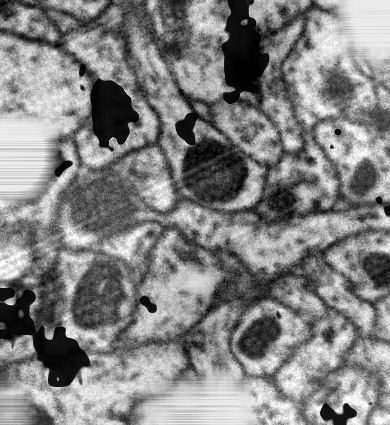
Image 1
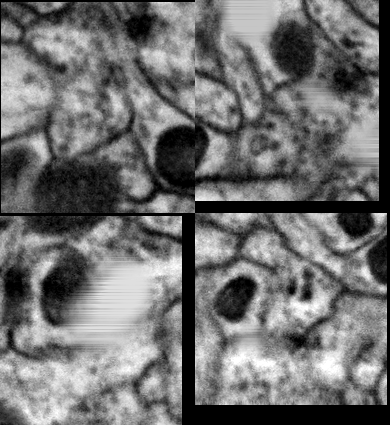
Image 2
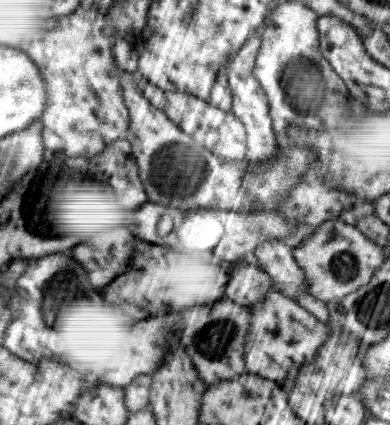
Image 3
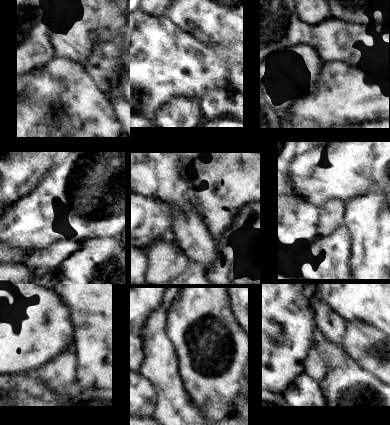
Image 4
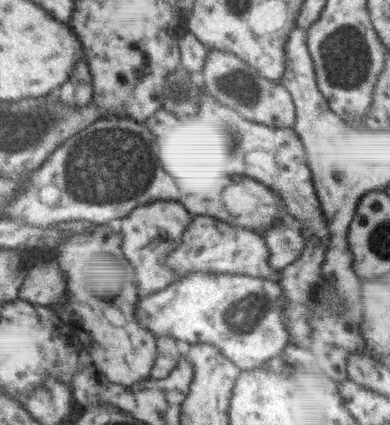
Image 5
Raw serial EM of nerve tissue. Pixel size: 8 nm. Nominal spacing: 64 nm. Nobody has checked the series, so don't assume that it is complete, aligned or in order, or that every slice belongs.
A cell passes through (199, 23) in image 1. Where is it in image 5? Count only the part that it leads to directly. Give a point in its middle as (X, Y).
(246, 6)

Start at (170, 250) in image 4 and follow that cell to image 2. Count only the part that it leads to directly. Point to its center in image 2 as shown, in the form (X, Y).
(264, 246)

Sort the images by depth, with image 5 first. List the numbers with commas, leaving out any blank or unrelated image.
5, 4, 3, 2, 1

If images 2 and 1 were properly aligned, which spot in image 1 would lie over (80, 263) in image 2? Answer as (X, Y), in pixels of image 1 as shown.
(115, 270)

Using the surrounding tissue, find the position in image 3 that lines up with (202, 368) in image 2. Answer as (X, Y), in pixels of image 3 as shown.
(181, 405)

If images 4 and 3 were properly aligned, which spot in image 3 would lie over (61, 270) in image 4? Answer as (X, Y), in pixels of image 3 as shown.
(16, 290)

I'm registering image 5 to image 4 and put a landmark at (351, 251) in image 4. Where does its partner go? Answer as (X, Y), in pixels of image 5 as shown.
(190, 394)

